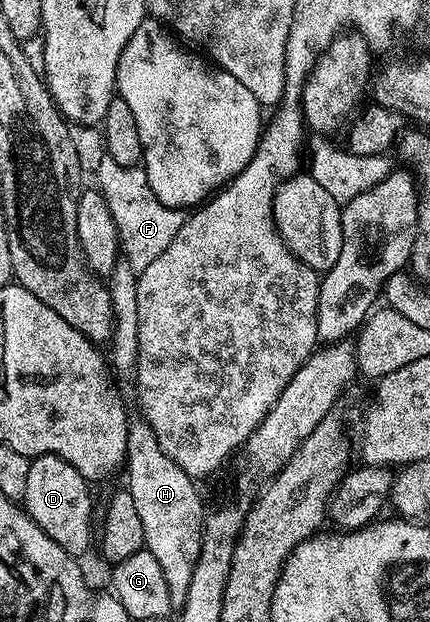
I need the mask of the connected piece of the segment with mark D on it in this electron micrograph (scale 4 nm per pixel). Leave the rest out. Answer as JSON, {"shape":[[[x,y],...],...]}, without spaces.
{"shape":[[[39,455],[31,458],[28,469],[28,486],[24,488],[21,506],[70,555],[82,557],[90,547],[90,514],[94,507],[90,504],[91,484],[68,461],[59,455]]]}

